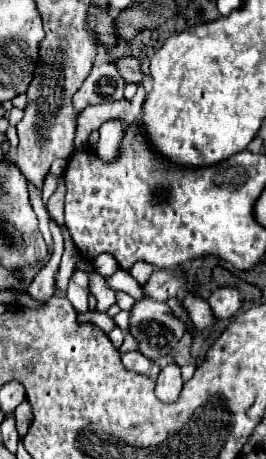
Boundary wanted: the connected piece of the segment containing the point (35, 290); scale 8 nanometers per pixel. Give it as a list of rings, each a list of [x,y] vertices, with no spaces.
[[[49,221],[49,228],[52,230],[52,238],[54,238],[54,252],[52,252],[52,258],[50,262],[36,274],[36,278],[32,280],[32,284],[28,286],[28,294],[36,300],[50,300],[54,296],[54,276],[58,272],[58,266],[60,266],[60,256],[64,251],[64,240],[61,234],[61,230],[56,228],[56,222]]]

